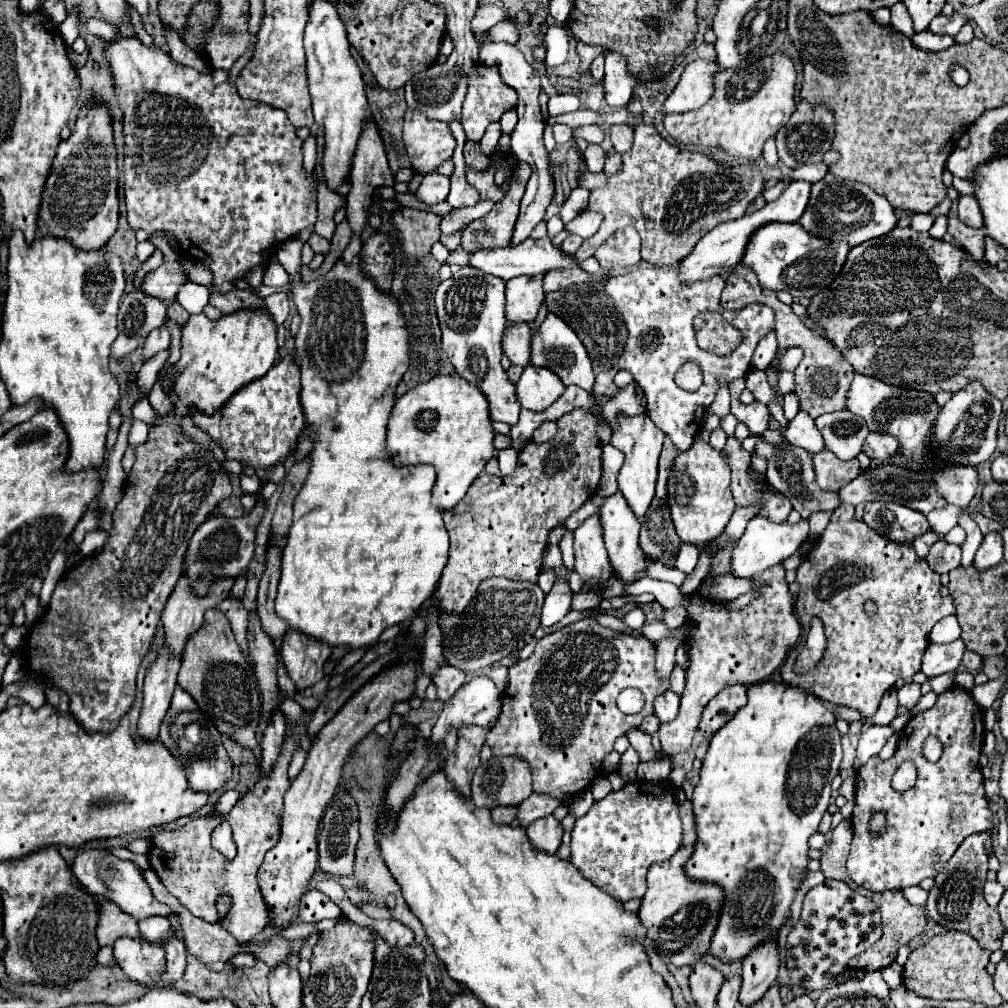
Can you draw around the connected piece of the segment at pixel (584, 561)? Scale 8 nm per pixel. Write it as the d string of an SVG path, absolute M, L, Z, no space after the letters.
M599 513L587 517L575 529L575 571L585 585L601 585L611 577L611 563L603 545Z

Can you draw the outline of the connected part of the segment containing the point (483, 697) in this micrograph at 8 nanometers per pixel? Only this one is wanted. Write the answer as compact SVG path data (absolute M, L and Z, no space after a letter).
M473 677L467 681L451 701L445 701L443 711L433 727L429 737L431 743L443 743L443 737L449 727L459 729L463 723L479 723L479 725L495 725L501 709L501 691L487 677Z

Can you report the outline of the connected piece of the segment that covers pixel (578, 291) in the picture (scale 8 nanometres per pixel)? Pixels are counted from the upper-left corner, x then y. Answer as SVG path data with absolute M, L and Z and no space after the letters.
M589 283L569 285L567 289L559 289L547 295L547 309L551 309L565 323L569 323L569 327L577 333L577 337L589 351L595 373L595 395L615 395L617 385L613 383L613 377L619 371L619 353L623 351L623 345L627 341L627 327L623 325L623 319L619 317L615 305L611 305L611 301L607 305L607 293L595 289Z

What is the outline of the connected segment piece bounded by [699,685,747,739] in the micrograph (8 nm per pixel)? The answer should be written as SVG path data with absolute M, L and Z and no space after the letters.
M735 685L735 687L727 687L723 689L703 711L701 723L699 723L699 731L703 733L705 739L711 739L713 733L725 725L737 709L741 709L747 703L747 687L743 685Z

